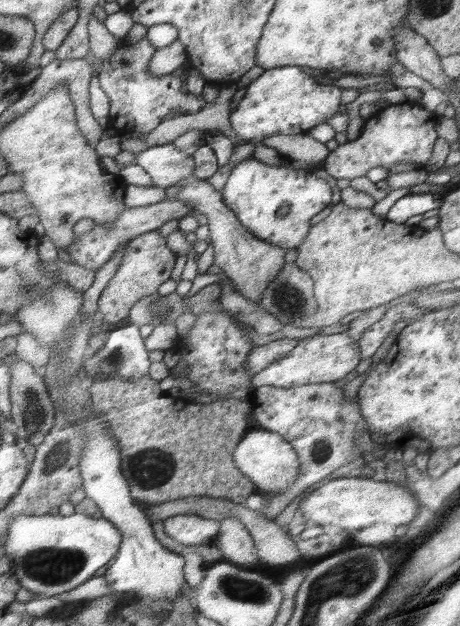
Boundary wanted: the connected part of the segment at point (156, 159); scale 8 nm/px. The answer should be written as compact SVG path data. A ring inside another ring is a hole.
M176 144L152 146L136 156L136 164L146 170L154 186L166 190L196 174L194 156L180 152Z

